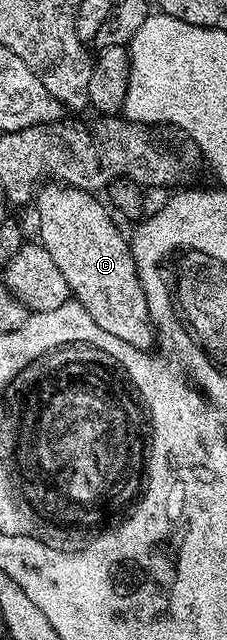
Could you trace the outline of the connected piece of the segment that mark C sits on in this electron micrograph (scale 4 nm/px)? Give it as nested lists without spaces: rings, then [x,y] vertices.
[[[41,185],[34,195],[34,207],[36,206],[36,214],[40,217],[39,245],[44,246],[46,252],[50,252],[55,266],[62,271],[62,276],[66,276],[71,297],[84,305],[84,313],[90,320],[94,320],[94,324],[134,348],[151,351],[154,346],[154,327],[146,308],[146,292],[142,292],[142,284],[138,280],[129,239],[116,227],[117,219],[110,213],[109,207],[96,198],[99,197],[95,193],[73,186]]]

